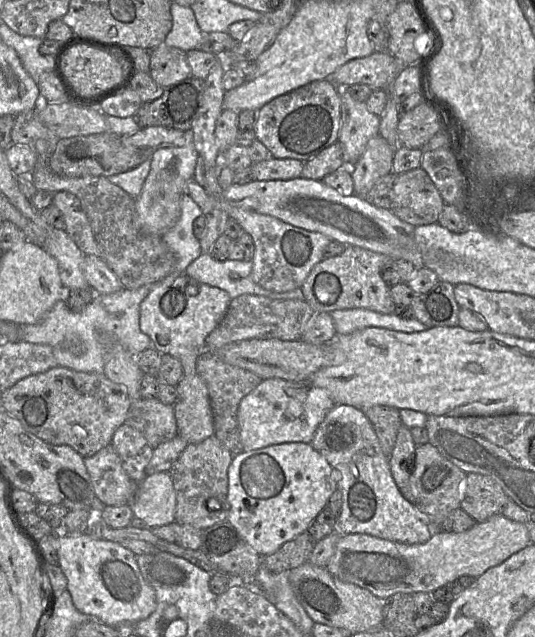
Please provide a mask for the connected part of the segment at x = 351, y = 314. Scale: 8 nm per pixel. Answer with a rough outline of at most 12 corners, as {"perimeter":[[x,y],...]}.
{"perimeter":[[355,308],[330,312],[337,335],[367,327],[414,333],[415,318]]}

